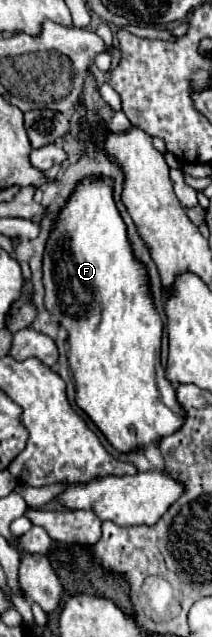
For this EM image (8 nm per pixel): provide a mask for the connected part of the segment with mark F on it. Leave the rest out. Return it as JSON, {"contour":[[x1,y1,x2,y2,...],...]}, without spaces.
{"contour":[[85,177,69,195,53,221,45,245,43,285,47,311,59,315,59,325,69,333,69,367,75,379,77,405,91,417,107,441,117,451,127,453,155,443,161,435,175,433,183,425,185,413,177,405,175,389,165,377,159,359,163,323,153,303,147,265,135,257,125,221,113,201,113,179]]}

